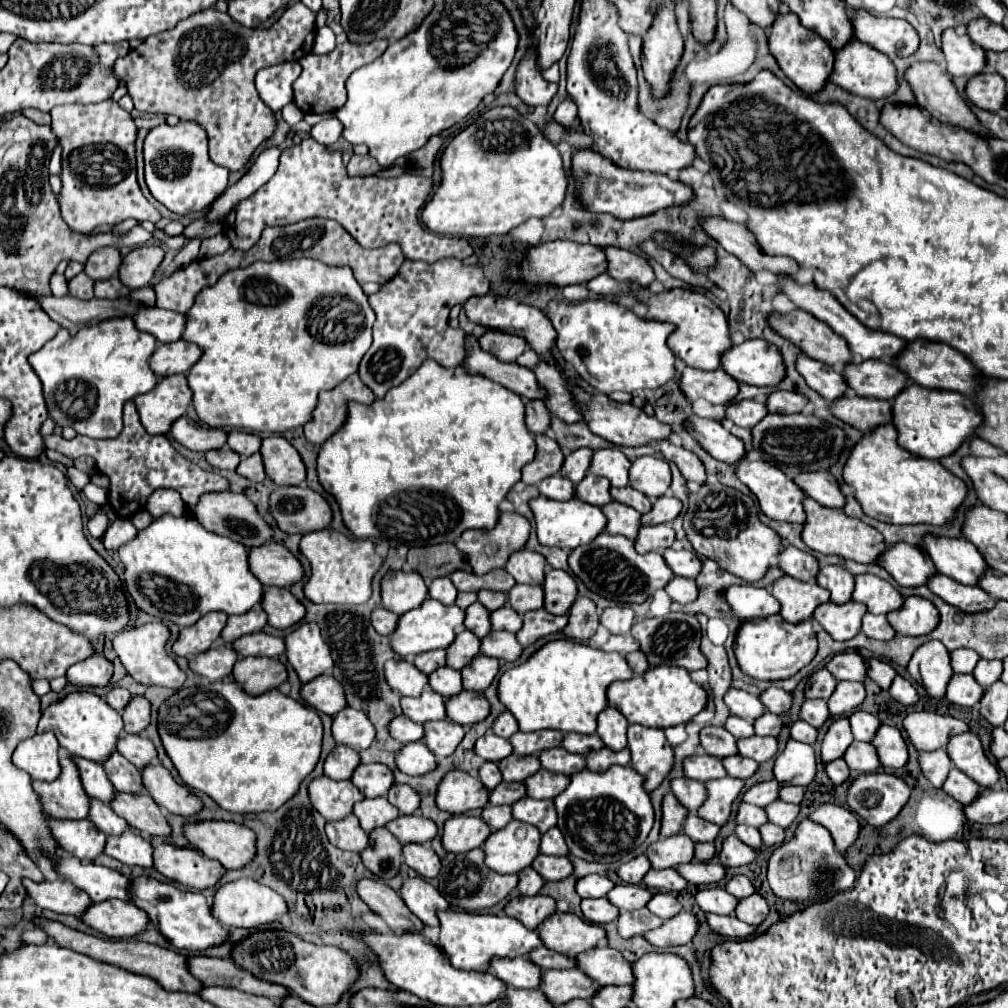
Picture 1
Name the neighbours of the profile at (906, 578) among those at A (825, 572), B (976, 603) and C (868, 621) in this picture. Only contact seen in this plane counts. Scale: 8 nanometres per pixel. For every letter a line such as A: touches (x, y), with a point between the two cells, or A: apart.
A: apart
B: touches (930, 577)
C: apart

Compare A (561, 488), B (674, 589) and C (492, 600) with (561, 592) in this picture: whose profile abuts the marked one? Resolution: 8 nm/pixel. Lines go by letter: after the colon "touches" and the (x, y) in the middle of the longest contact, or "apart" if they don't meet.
A: apart
B: apart
C: apart

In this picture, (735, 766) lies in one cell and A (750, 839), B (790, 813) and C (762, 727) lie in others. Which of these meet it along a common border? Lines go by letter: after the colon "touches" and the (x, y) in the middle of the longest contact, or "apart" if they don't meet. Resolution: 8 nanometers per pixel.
A: apart
B: apart
C: apart

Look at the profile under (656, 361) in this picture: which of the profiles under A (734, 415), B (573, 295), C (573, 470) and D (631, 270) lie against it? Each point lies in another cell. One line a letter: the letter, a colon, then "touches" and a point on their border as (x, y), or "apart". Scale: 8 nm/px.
A: apart
B: touches (576, 302)
C: apart
D: apart

